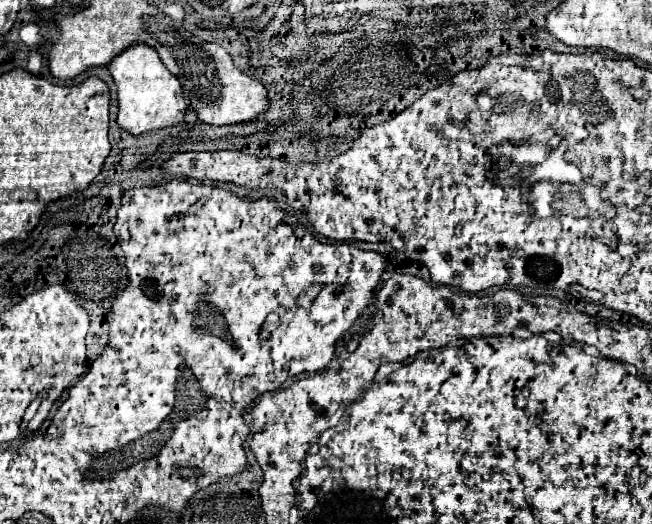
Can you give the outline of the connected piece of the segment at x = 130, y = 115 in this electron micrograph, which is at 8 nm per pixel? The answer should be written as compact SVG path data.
M126 61L122 63L110 63L108 71L116 83L118 89L118 125L126 129L132 135L140 135L144 131L162 129L168 125L178 125L184 119L184 113L188 109L184 89L176 75L172 75L162 63L150 65L150 67L126 67Z

